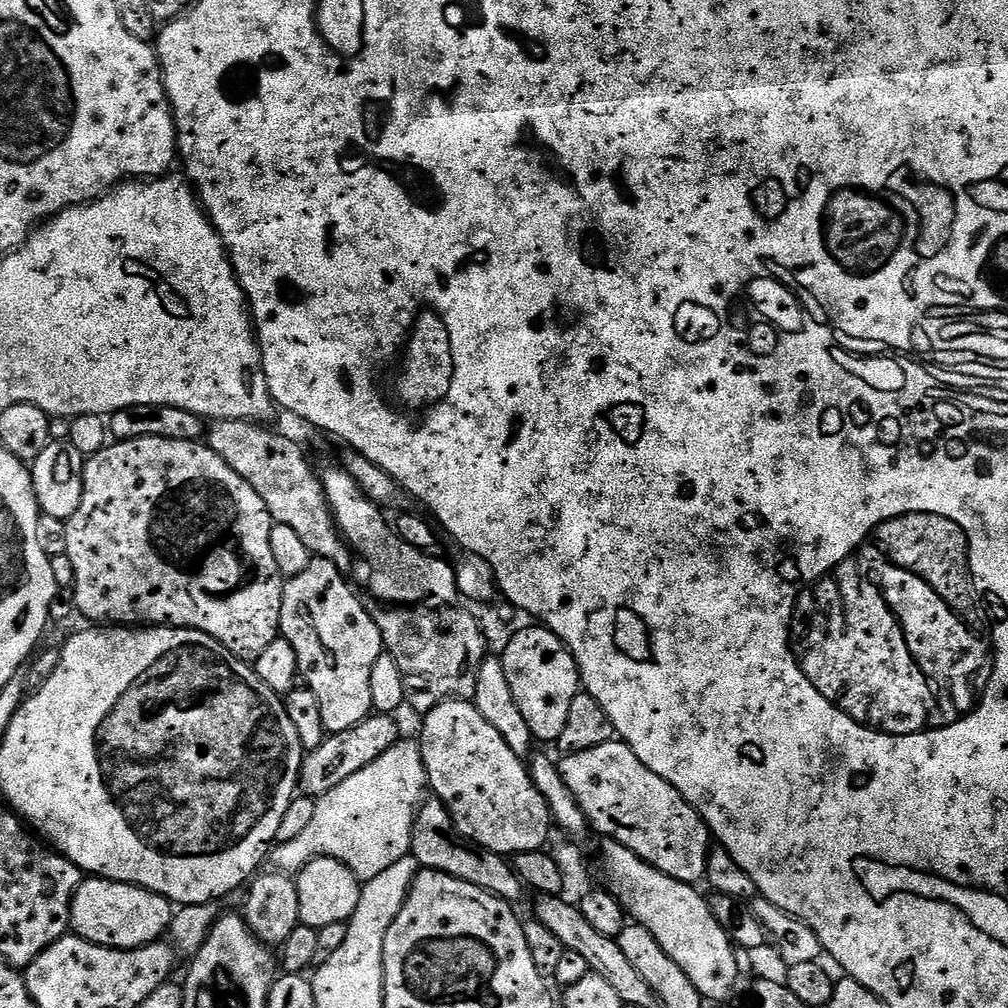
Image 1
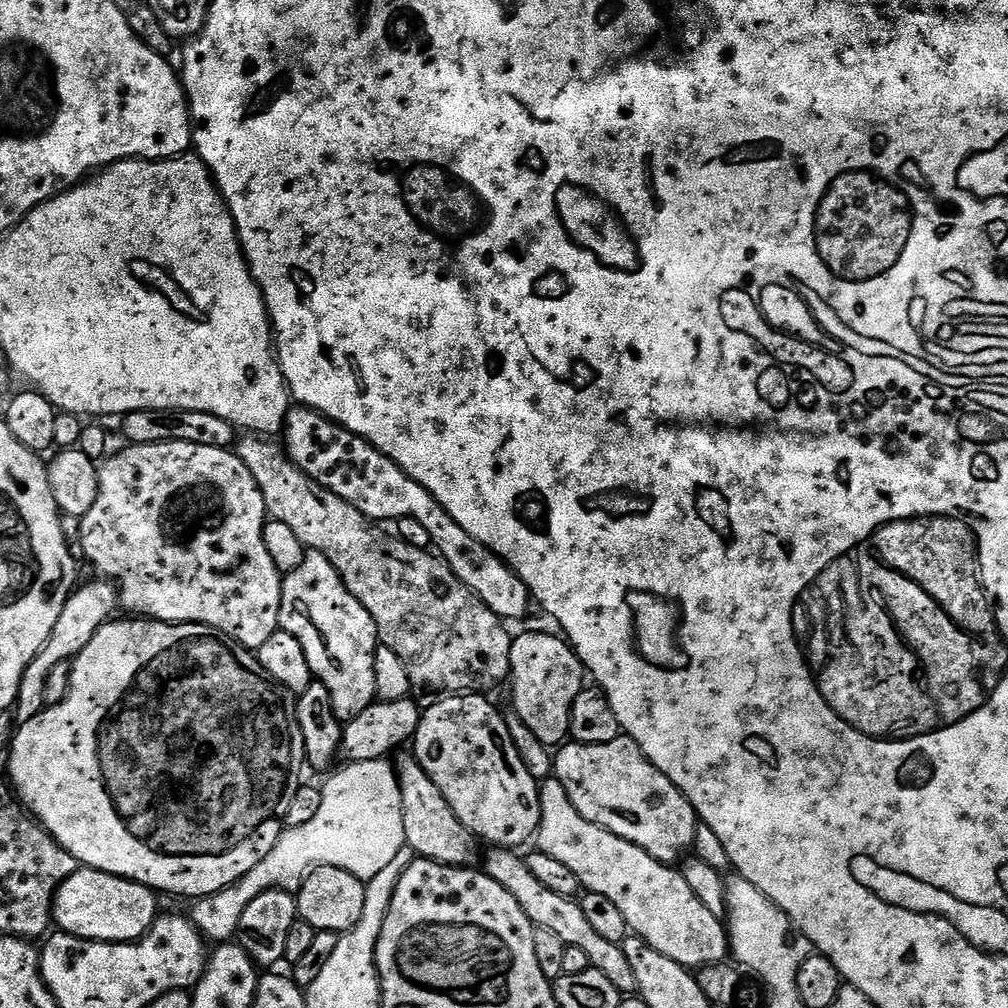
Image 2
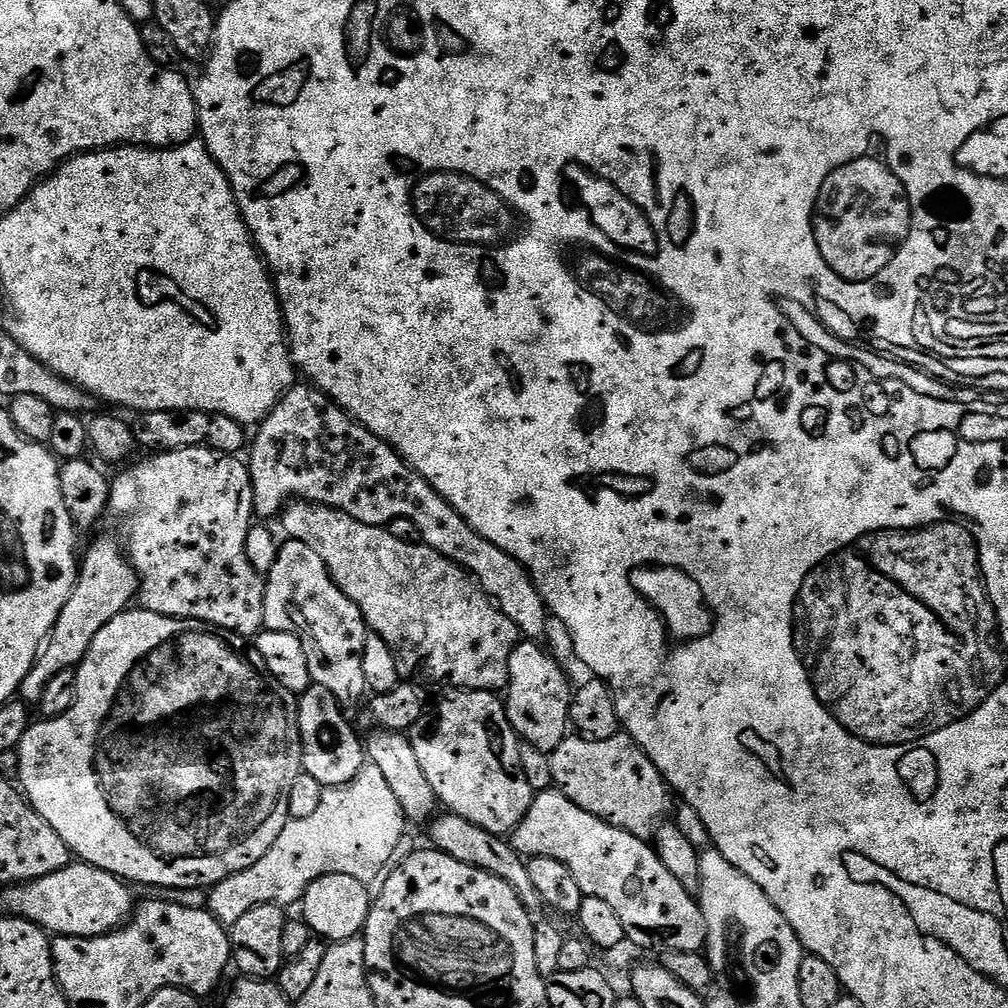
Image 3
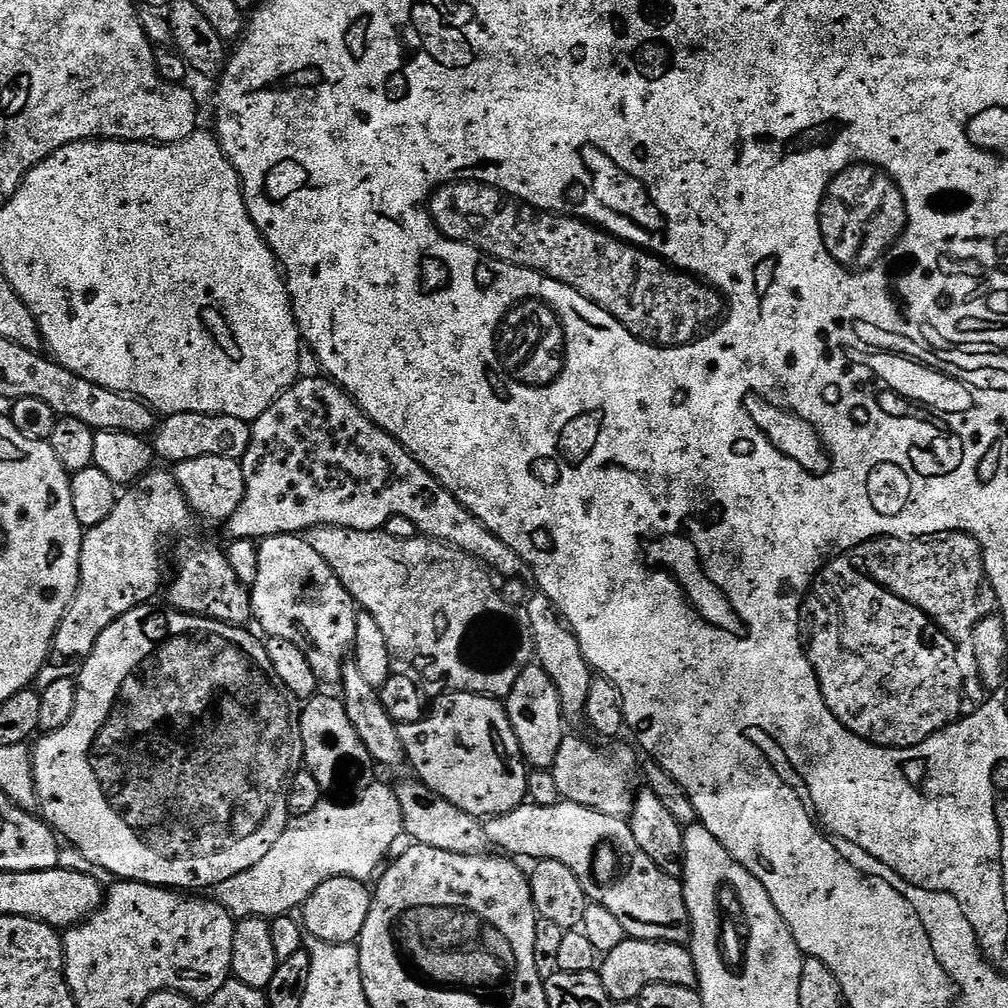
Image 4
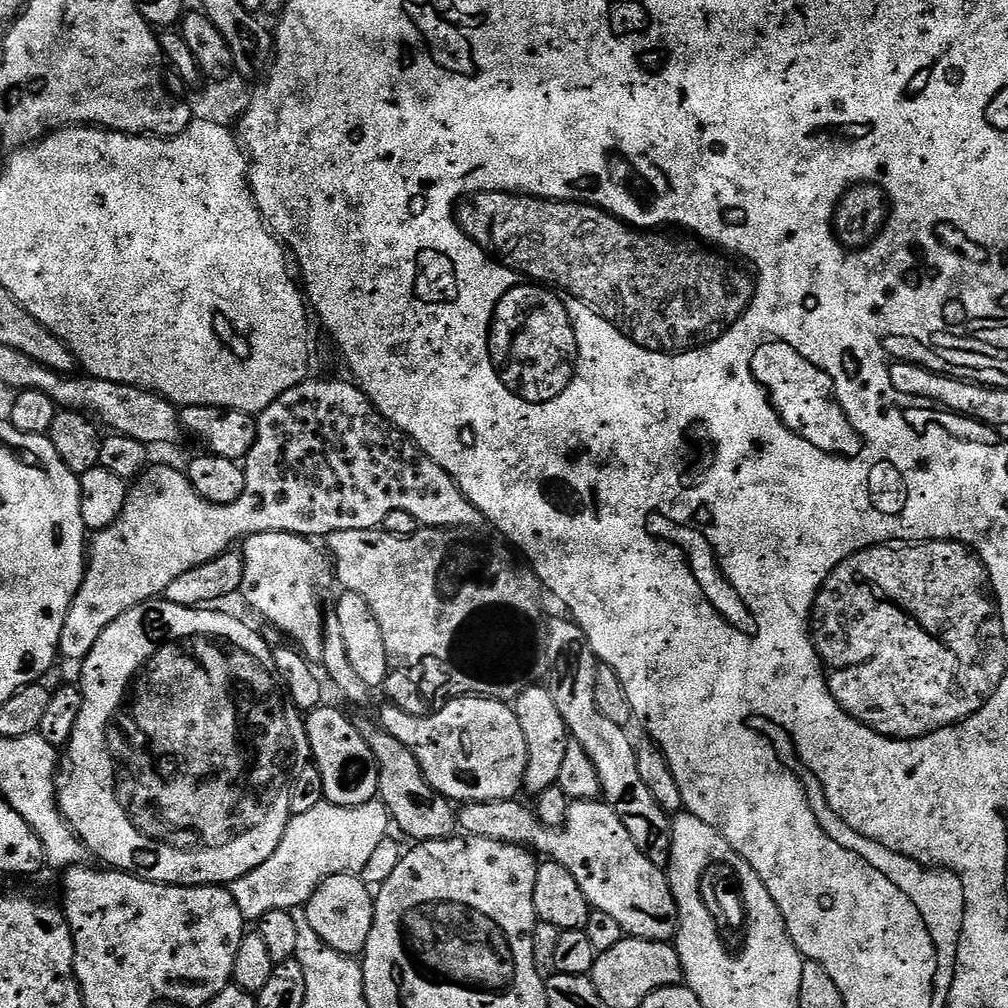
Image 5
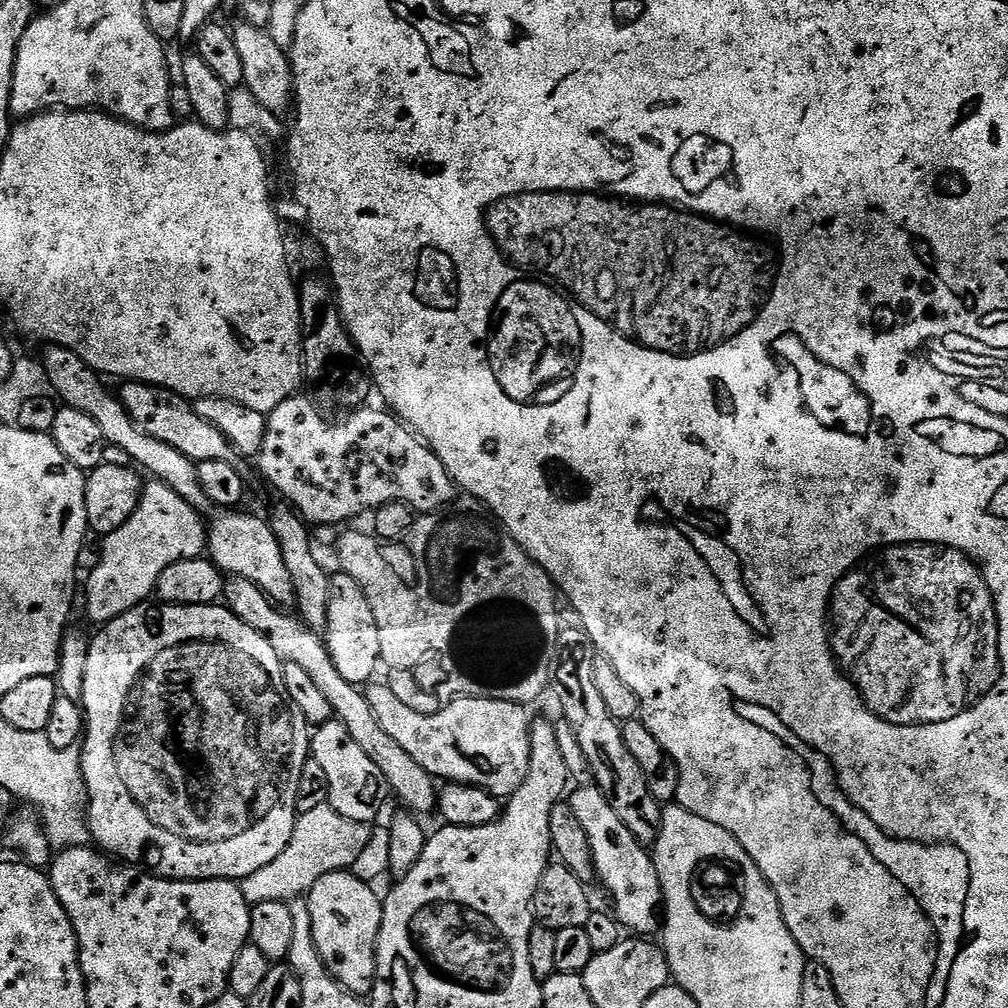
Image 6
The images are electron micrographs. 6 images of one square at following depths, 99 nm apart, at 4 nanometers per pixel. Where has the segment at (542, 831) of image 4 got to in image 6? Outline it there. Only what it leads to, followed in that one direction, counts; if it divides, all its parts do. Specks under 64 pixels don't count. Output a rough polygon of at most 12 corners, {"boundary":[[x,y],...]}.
{"boundary":[[595,786],[571,789],[592,866],[629,933],[662,928],[653,853]]}

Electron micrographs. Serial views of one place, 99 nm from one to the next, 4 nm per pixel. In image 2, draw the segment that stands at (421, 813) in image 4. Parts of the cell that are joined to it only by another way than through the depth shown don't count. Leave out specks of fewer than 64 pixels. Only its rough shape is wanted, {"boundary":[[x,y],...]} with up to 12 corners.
{"boundary":[[487,849],[482,870],[518,901],[532,927],[621,994],[636,992],[623,947],[590,927],[573,897],[534,878],[519,851]]}

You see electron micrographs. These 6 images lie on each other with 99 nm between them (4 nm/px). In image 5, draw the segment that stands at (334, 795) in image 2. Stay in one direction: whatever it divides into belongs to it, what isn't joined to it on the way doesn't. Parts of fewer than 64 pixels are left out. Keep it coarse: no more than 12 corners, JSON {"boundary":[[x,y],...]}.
{"boundary":[[325,802],[230,886],[245,921],[307,905],[320,881],[363,873],[388,807]]}

